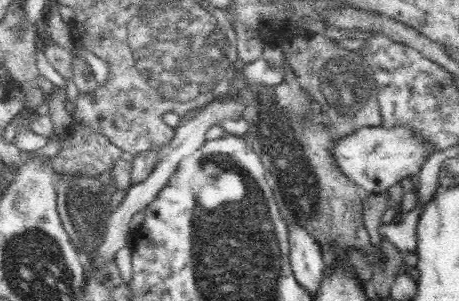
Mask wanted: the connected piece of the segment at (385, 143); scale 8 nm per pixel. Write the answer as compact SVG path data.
M392 125L391 127L375 126L363 127L357 129L351 135L345 135L341 139L335 139L335 145L331 152L335 154L335 160L339 164L339 168L343 170L343 174L351 178L358 185L362 193L385 193L390 187L399 183L404 177L419 174L421 166L429 159L429 146L425 142L425 138L421 134L415 134L413 129L407 125Z

